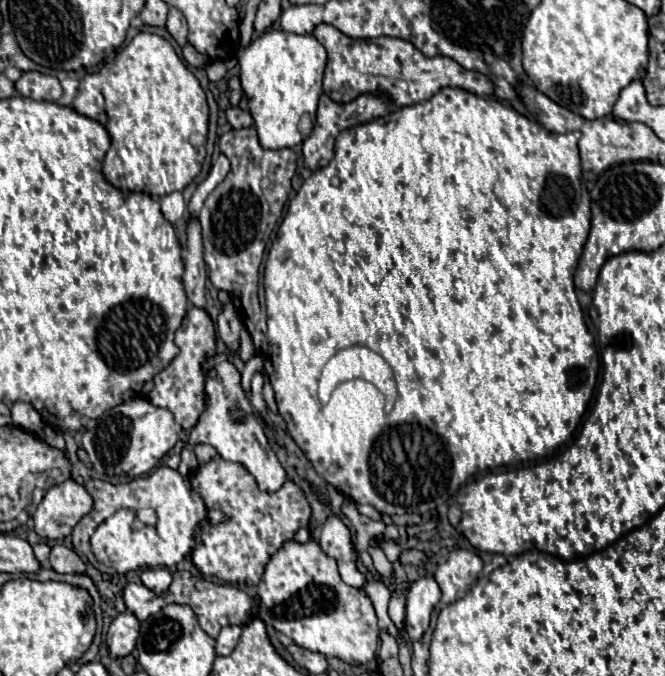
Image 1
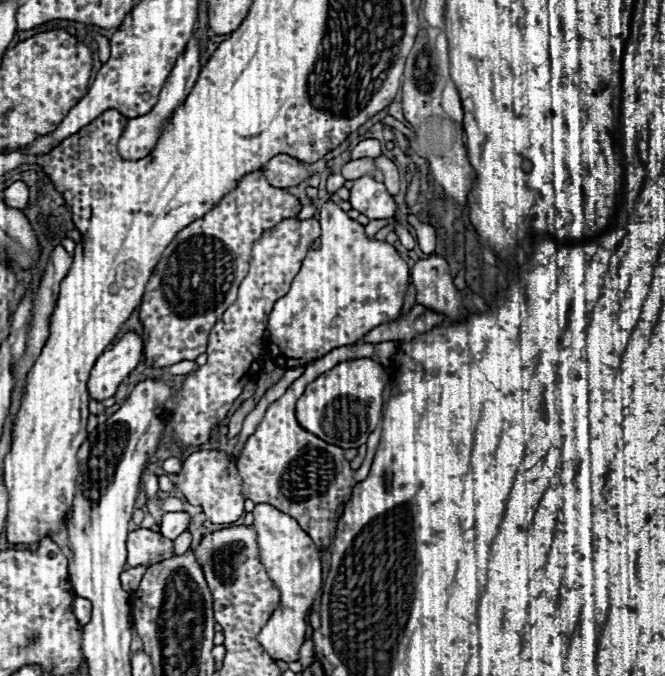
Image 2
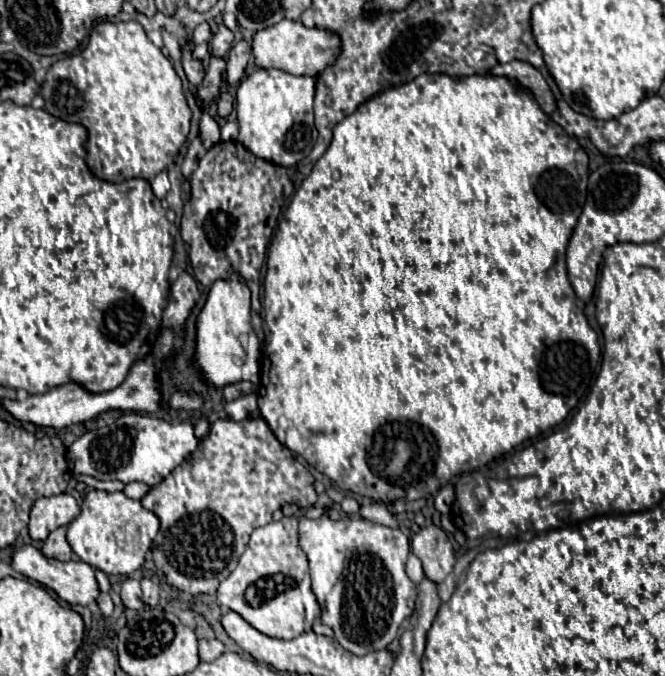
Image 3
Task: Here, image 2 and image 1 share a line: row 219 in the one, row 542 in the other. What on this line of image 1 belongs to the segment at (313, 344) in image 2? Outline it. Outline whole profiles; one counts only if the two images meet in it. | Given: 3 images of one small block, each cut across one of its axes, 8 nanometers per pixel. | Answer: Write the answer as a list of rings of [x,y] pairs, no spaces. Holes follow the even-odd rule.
[[[328,518],[322,526],[322,550],[336,558],[338,562],[338,568],[340,568],[340,576],[346,584],[354,586],[354,588],[362,588],[364,582],[370,580],[370,574],[362,574],[358,572],[356,568],[356,558],[358,558],[358,552],[352,544],[352,538],[350,538],[350,530],[348,526],[340,520],[340,518]]]

